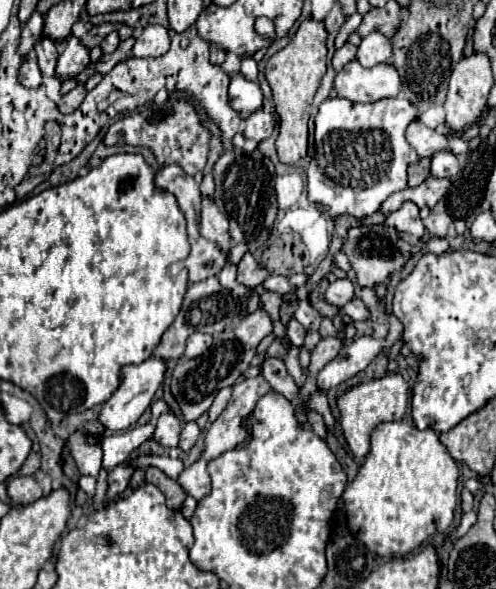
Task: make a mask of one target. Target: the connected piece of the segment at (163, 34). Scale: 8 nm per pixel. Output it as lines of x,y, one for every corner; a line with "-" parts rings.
147,25
133,45
133,57
161,57
169,51
169,33
163,25

